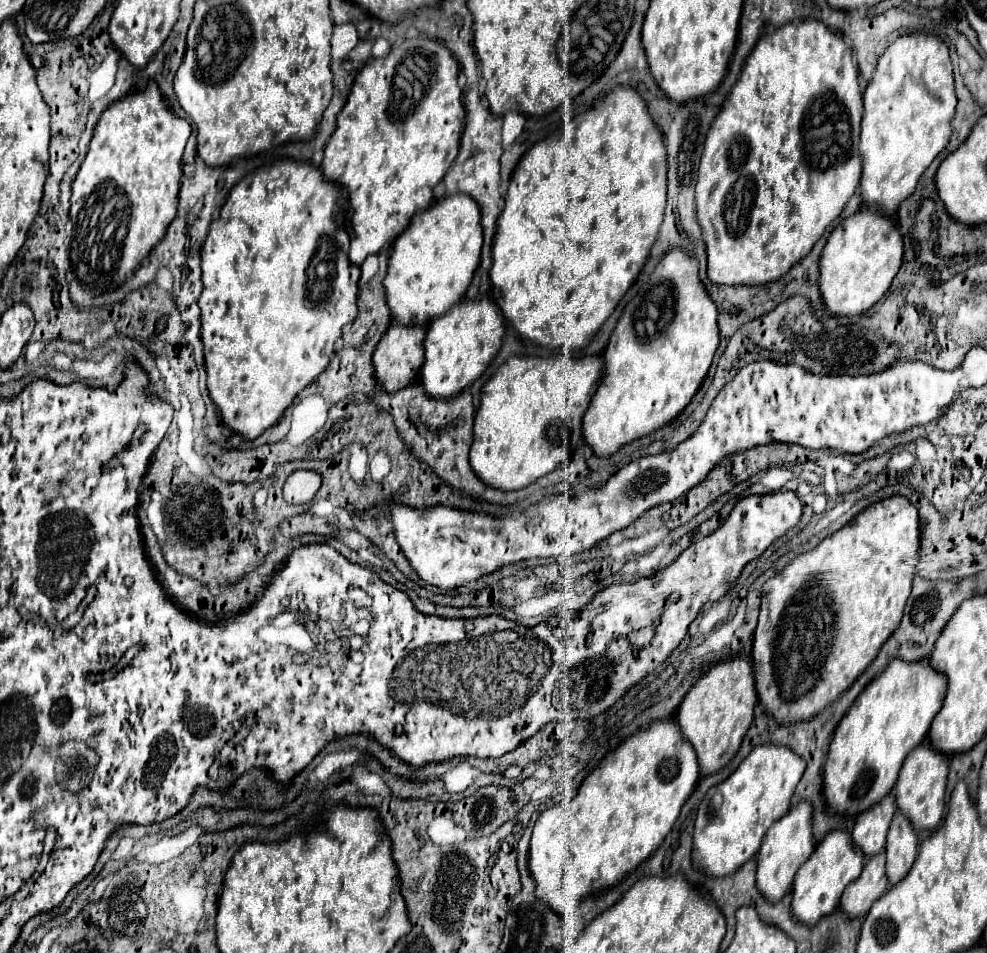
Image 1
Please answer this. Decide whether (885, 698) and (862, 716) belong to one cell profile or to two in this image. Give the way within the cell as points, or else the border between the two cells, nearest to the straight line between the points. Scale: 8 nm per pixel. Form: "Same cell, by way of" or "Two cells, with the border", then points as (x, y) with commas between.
Same cell, by way of (869, 701)

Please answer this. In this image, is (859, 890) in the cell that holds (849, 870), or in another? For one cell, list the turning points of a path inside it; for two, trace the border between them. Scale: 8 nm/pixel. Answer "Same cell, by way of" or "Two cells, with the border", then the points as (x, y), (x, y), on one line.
Two cells, with the border (839, 908), (843, 892), (845, 892), (850, 883), (858, 880), (858, 877), (862, 874), (866, 859)

